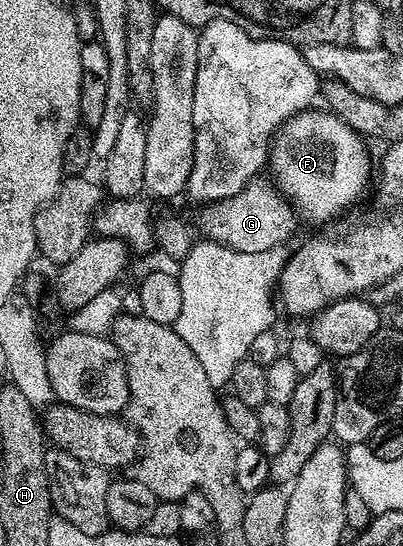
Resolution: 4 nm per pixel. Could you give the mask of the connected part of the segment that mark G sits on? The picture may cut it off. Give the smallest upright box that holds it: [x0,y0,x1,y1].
[199,176,297,252]

